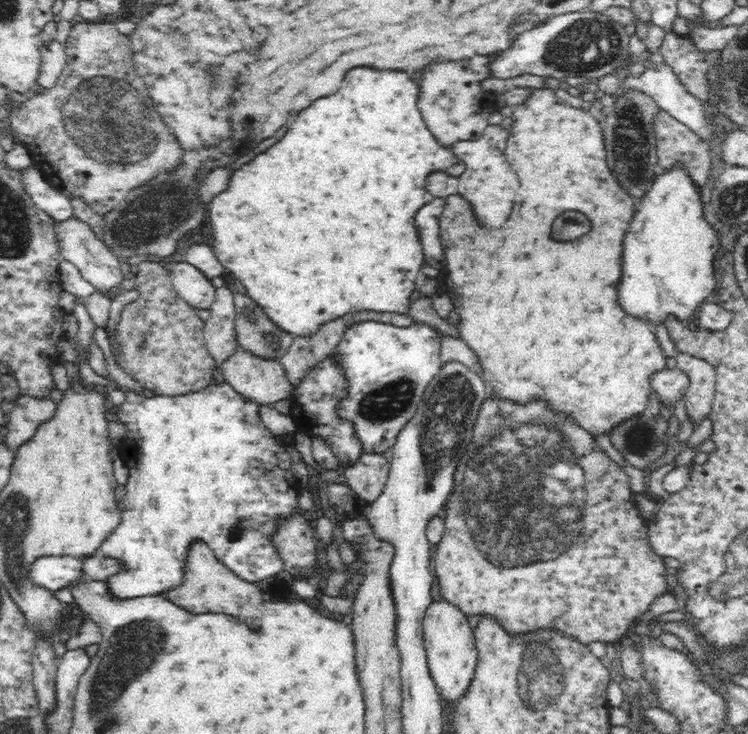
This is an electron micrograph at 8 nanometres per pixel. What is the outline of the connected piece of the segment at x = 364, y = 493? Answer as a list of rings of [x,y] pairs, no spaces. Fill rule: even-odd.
[[[364,453],[352,466],[344,466],[343,471],[347,483],[364,505],[373,503],[382,494],[390,465],[382,453]]]

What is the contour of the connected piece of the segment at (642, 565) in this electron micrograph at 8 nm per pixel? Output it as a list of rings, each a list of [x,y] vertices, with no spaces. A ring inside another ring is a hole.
[[[489,397],[489,398],[487,398],[487,399],[486,399],[486,400],[485,400],[485,401],[484,401],[484,402],[483,402],[483,403],[482,403],[482,406],[481,406],[481,407],[480,407],[480,410],[479,410],[479,413],[478,413],[478,414],[477,414],[477,417],[476,417],[476,420],[475,420],[475,421],[474,421],[474,422],[473,422],[473,428],[472,428],[472,430],[471,430],[471,441],[470,441],[470,442],[469,442],[469,443],[468,443],[468,444],[467,444],[467,445],[466,445],[466,448],[465,448],[465,449],[464,449],[464,450],[463,450],[463,451],[462,451],[462,454],[461,454],[461,457],[460,457],[460,458],[459,458],[459,462],[458,462],[458,463],[457,463],[457,467],[456,467],[456,470],[455,470],[455,473],[454,473],[454,476],[453,476],[453,477],[454,477],[454,484],[453,484],[453,491],[452,491],[452,492],[451,492],[451,493],[450,493],[450,496],[448,496],[448,500],[447,500],[447,505],[446,505],[446,516],[444,516],[444,519],[443,519],[443,521],[444,521],[444,524],[445,524],[445,528],[444,528],[444,532],[443,532],[443,534],[442,534],[442,540],[440,540],[440,542],[438,542],[438,544],[437,544],[437,545],[436,545],[436,546],[434,546],[434,554],[433,554],[433,556],[432,556],[432,558],[431,558],[431,562],[432,562],[432,568],[433,568],[433,574],[434,574],[434,575],[435,575],[435,580],[436,580],[436,586],[437,586],[437,587],[438,587],[438,591],[439,591],[439,592],[440,592],[440,596],[441,596],[441,598],[442,598],[442,599],[444,599],[444,601],[448,601],[448,602],[450,602],[450,603],[454,603],[454,605],[456,605],[456,607],[458,607],[458,609],[460,609],[460,611],[462,611],[462,612],[463,612],[463,613],[464,613],[464,614],[465,614],[465,615],[466,615],[466,616],[468,616],[468,615],[474,615],[474,614],[480,614],[480,615],[482,615],[482,616],[484,616],[484,615],[490,615],[490,616],[492,616],[492,617],[496,617],[496,619],[498,619],[498,623],[500,623],[500,625],[502,625],[502,627],[504,627],[504,629],[506,629],[506,631],[508,631],[508,633],[510,633],[510,634],[512,634],[512,635],[517,635],[517,634],[524,634],[524,633],[527,633],[527,632],[532,632],[532,631],[533,631],[533,630],[538,630],[538,628],[558,628],[558,630],[562,630],[562,632],[564,632],[564,635],[570,635],[570,637],[574,637],[574,639],[578,639],[578,641],[580,641],[580,642],[581,642],[581,643],[582,643],[582,644],[585,644],[585,645],[588,645],[588,644],[590,644],[590,643],[591,643],[591,642],[604,642],[604,643],[608,643],[608,642],[614,642],[614,641],[615,641],[615,640],[619,640],[619,639],[622,639],[622,638],[623,638],[623,637],[624,637],[624,636],[626,636],[626,635],[628,635],[628,634],[630,634],[630,633],[631,633],[631,631],[632,631],[632,628],[633,628],[633,626],[634,626],[634,625],[635,625],[635,624],[636,624],[636,621],[637,621],[637,619],[638,619],[638,616],[640,616],[640,614],[644,614],[644,612],[646,612],[646,610],[648,610],[648,606],[650,606],[650,604],[652,604],[652,602],[654,602],[654,600],[656,600],[656,598],[658,598],[658,596],[662,596],[662,595],[664,595],[664,594],[667,594],[667,591],[666,591],[666,582],[668,582],[668,566],[666,566],[666,563],[665,563],[665,562],[664,562],[664,559],[663,559],[663,557],[661,557],[661,556],[660,556],[660,555],[659,555],[659,554],[658,554],[658,553],[656,553],[656,552],[654,552],[654,549],[652,549],[652,548],[650,548],[650,535],[648,535],[648,527],[646,527],[646,523],[647,523],[647,520],[646,520],[646,519],[644,519],[644,518],[642,518],[642,515],[640,515],[640,514],[639,514],[639,512],[640,512],[640,511],[639,511],[639,506],[638,506],[638,503],[636,503],[636,501],[634,501],[634,495],[635,495],[635,494],[636,494],[636,493],[635,493],[635,492],[634,492],[634,490],[632,490],[632,489],[630,489],[630,477],[628,477],[628,476],[627,476],[627,474],[626,474],[626,470],[624,470],[624,469],[622,469],[622,468],[620,468],[620,465],[618,465],[618,464],[616,464],[616,462],[615,462],[615,461],[612,461],[612,459],[610,459],[610,457],[609,457],[609,456],[608,456],[608,455],[607,455],[607,454],[606,454],[606,453],[605,453],[605,451],[602,451],[602,449],[600,449],[600,446],[597,446],[597,445],[596,445],[596,441],[595,441],[595,440],[594,440],[594,438],[595,438],[595,436],[594,436],[594,435],[592,435],[592,433],[588,433],[588,431],[586,431],[586,429],[584,429],[584,428],[582,428],[582,427],[580,427],[580,425],[578,425],[578,423],[576,423],[576,421],[574,421],[574,419],[572,419],[572,417],[566,417],[566,413],[563,413],[563,412],[560,412],[560,411],[554,411],[554,410],[552,410],[552,409],[550,409],[550,407],[546,407],[546,401],[544,401],[544,399],[540,399],[540,400],[539,400],[539,401],[538,401],[538,399],[536,399],[536,400],[535,400],[535,401],[530,401],[530,402],[529,402],[529,403],[526,403],[526,404],[525,404],[525,405],[520,405],[520,404],[518,404],[518,403],[514,403],[514,402],[512,402],[512,401],[508,401],[508,400],[506,400],[506,399],[502,399],[502,397]],[[574,538],[578,538],[578,548],[576,548],[576,550],[574,550],[574,552],[572,552],[572,554],[562,554],[562,550],[566,550],[566,546],[574,546]],[[538,558],[556,558],[556,560],[552,560],[552,562],[538,562]]]

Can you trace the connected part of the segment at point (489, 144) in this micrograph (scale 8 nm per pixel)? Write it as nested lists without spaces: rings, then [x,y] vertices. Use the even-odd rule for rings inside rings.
[[[490,125],[486,127],[479,139],[455,142],[450,146],[450,150],[464,161],[463,173],[458,176],[448,176],[442,171],[434,171],[426,178],[426,190],[434,197],[444,198],[448,194],[462,195],[470,205],[474,206],[474,212],[478,214],[478,220],[484,226],[488,228],[502,226],[514,208],[514,196],[520,186],[520,182],[516,182],[516,172],[510,170],[508,168],[510,164],[506,162],[505,150],[508,137],[508,129],[500,125]]]

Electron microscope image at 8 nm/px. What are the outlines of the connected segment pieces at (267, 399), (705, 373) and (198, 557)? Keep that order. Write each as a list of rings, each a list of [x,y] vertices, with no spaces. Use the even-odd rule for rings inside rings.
[[[242,348],[236,349],[224,362],[221,362],[220,371],[224,380],[238,393],[258,403],[269,405],[292,397],[293,386],[287,378],[286,370],[280,360],[266,359],[250,353]]]
[[[680,353],[675,359],[677,368],[690,377],[690,386],[686,389],[683,401],[687,416],[692,419],[696,429],[711,411],[717,371],[708,361],[688,353]]]
[[[200,540],[190,544],[186,568],[184,568],[184,582],[178,588],[165,592],[164,596],[194,614],[222,612],[222,614],[232,614],[232,616],[240,616],[240,618],[250,618],[262,604],[260,590],[254,584],[238,578],[222,562],[218,562],[214,558],[214,552],[206,546],[206,542],[200,542]],[[222,606],[240,606],[240,608],[222,608]],[[242,606],[246,606],[246,608],[242,608]]]

